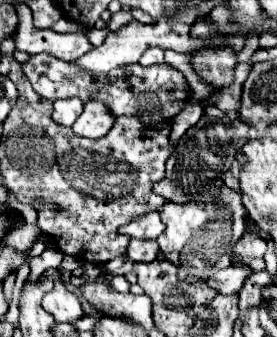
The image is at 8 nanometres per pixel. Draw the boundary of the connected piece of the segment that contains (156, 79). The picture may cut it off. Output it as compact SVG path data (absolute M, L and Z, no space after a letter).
M46 53L30 55L26 63L22 63L22 73L32 83L34 91L42 97L56 101L78 95L82 101L100 99L104 101L116 117L120 115L138 115L146 125L156 125L160 121L174 119L180 109L186 103L186 97L182 97L182 91L186 87L186 79L178 69L172 69L170 65L154 65L154 67L142 67L138 63L124 65L120 69L114 69L106 75L96 75L92 71L82 71L74 63L56 61L54 57L48 57Z

